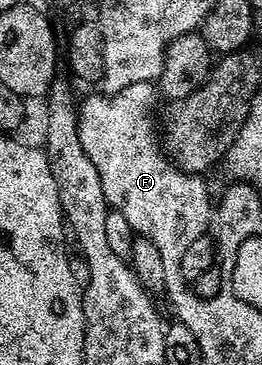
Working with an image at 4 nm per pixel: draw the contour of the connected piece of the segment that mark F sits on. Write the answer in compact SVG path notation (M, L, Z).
M133 82L133 86L125 86L125 90L120 92L98 95L87 96L84 100L82 98L78 105L81 149L95 163L108 209L120 212L129 226L133 226L136 237L149 241L161 254L165 273L163 292L171 306L178 305L186 297L183 295L189 292L188 281L181 274L181 258L185 255L185 249L208 231L207 223L210 225L213 220L213 196L211 200L202 175L183 172L167 159L167 153L161 147L156 117L155 120L151 117L151 111L155 108L155 96L157 100L154 83Z

